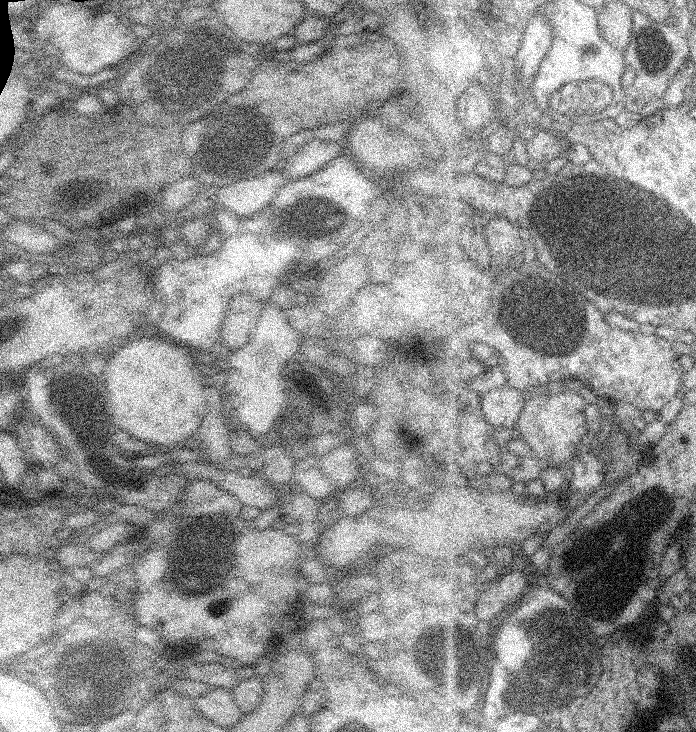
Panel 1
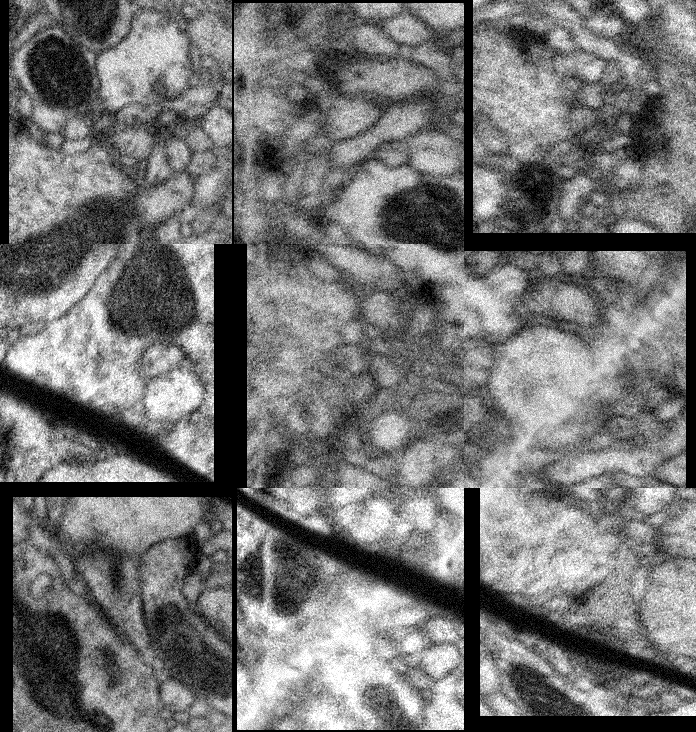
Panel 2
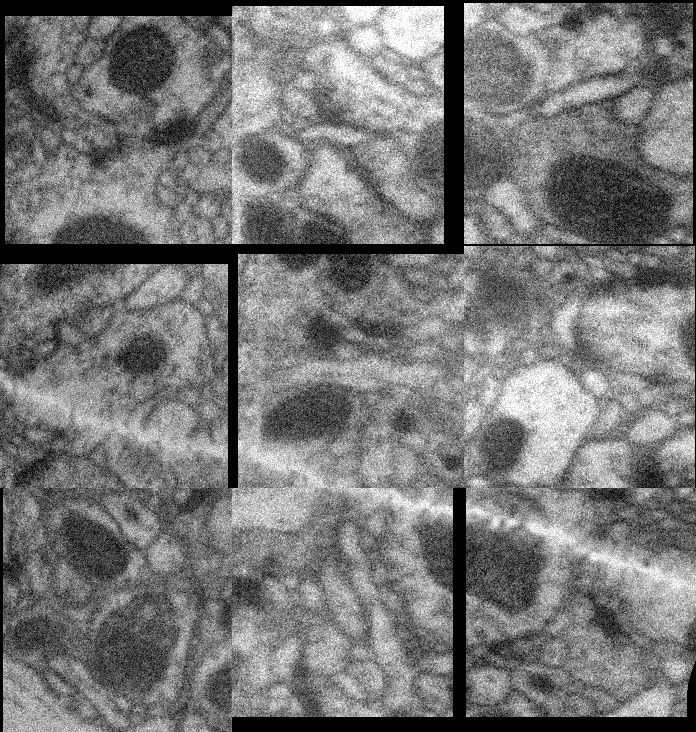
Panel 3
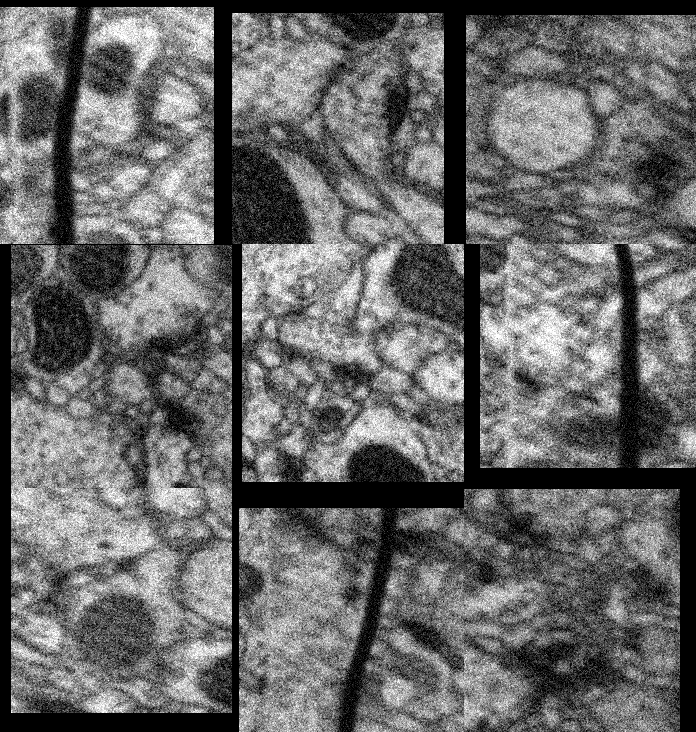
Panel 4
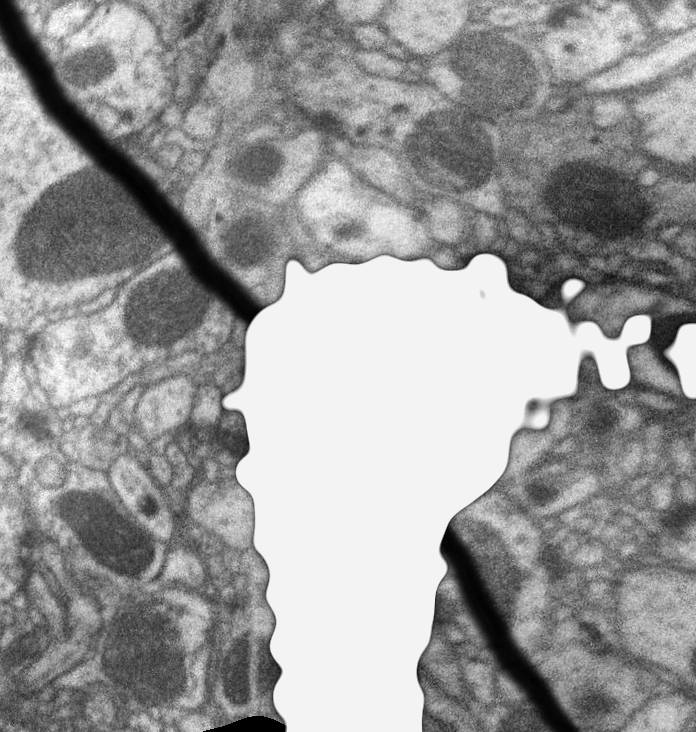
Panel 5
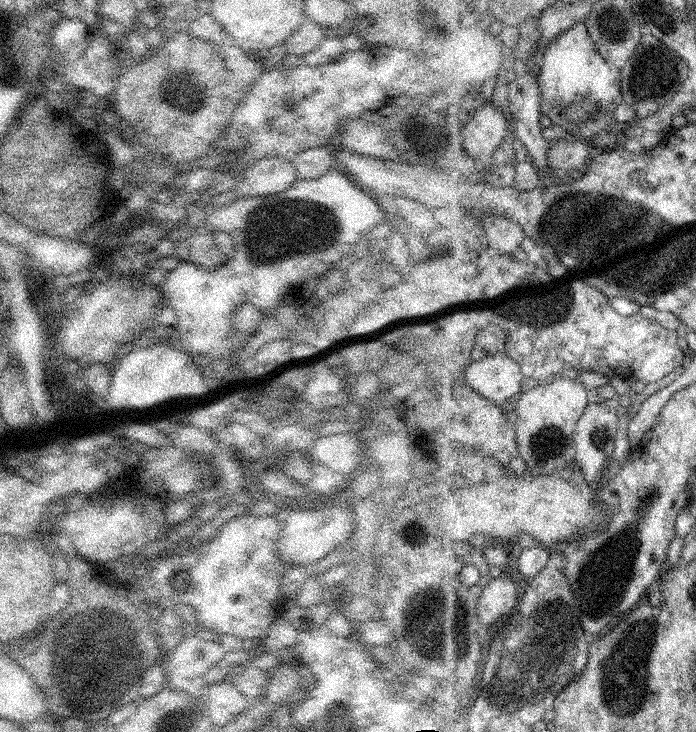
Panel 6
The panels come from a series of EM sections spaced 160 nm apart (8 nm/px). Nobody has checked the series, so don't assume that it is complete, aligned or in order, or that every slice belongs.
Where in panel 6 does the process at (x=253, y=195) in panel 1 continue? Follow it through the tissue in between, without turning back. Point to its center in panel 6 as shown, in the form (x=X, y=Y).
(x=269, y=177)

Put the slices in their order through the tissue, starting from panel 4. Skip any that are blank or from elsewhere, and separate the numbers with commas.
4, 2, 6, 1, 5, 3

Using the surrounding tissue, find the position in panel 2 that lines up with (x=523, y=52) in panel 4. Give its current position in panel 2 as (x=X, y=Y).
(x=532, y=289)

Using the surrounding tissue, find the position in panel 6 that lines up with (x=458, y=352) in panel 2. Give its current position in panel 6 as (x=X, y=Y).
(x=260, y=366)

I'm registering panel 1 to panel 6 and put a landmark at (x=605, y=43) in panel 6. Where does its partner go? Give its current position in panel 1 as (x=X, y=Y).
(x=601, y=30)

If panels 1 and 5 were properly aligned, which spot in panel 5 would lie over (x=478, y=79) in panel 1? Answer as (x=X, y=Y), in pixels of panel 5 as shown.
(x=197, y=94)

